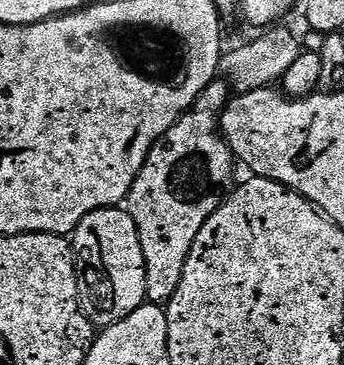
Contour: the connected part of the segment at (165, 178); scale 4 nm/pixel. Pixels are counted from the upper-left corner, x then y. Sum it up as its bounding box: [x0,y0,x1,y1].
[124,82,236,305]

